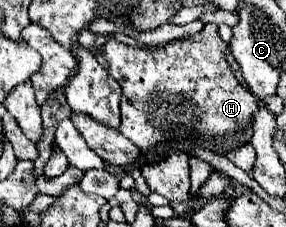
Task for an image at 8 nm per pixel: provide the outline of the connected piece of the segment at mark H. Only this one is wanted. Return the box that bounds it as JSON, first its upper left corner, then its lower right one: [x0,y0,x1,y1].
[102,24,258,150]

